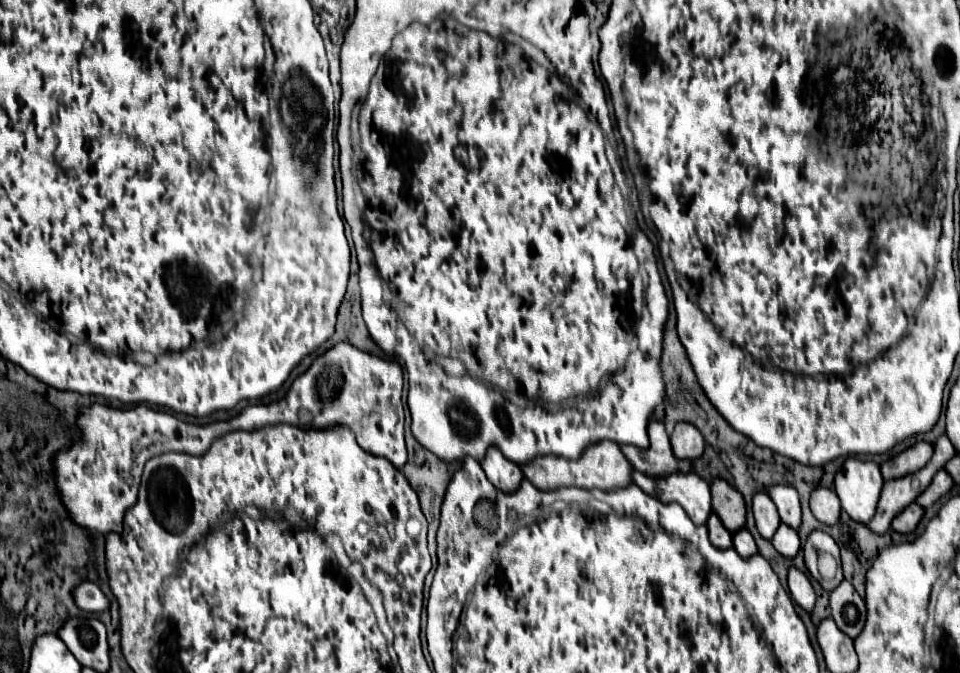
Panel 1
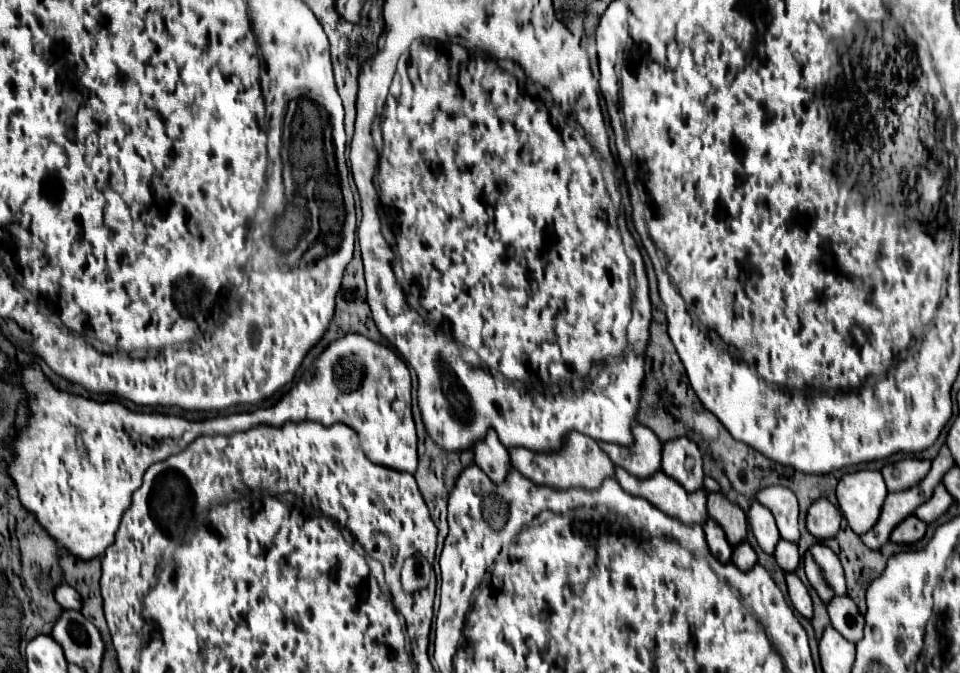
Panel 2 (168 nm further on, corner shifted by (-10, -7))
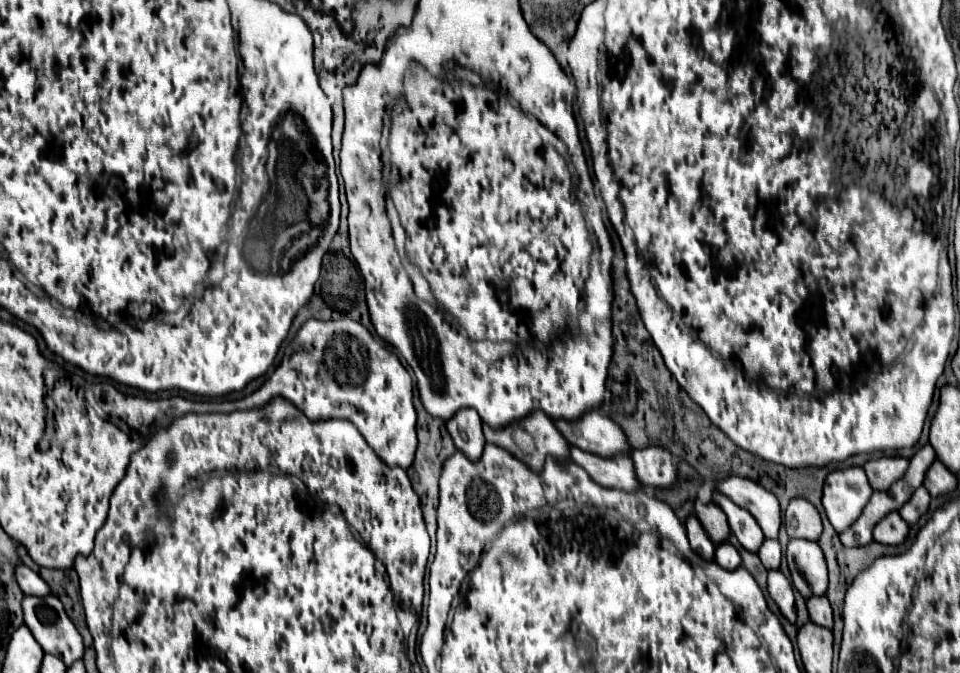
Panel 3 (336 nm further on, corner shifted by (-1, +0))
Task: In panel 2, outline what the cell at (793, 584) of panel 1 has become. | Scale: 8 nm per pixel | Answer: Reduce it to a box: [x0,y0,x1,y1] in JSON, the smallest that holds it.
[786,574,812,618]

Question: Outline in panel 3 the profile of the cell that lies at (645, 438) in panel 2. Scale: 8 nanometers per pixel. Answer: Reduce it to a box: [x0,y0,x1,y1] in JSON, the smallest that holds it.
[555,411,633,455]

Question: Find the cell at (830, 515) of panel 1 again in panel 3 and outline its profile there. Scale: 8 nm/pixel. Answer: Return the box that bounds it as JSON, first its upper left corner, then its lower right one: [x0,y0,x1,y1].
[785,499,823,541]

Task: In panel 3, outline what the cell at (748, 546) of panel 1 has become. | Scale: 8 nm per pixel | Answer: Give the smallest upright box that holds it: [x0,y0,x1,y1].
[715,541,741,571]

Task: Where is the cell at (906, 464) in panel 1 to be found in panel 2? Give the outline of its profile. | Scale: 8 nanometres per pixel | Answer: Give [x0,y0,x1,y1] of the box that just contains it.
[880,458,932,492]

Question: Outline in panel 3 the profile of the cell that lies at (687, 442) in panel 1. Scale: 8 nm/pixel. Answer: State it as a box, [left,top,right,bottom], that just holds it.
[631,447,679,487]

